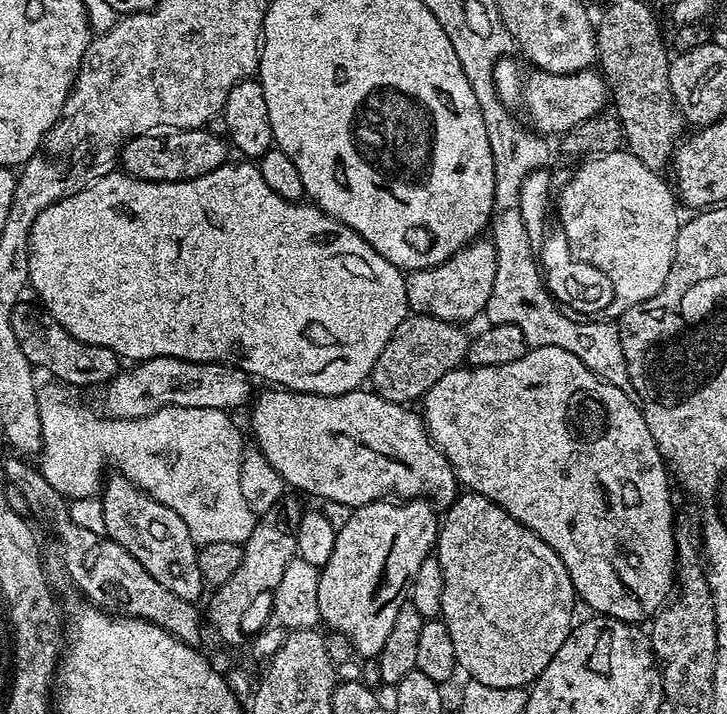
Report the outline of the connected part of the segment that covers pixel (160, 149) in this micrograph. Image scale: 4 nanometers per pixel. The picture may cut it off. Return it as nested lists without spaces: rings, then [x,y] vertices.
[[[207,127],[185,128],[125,140],[118,152],[118,164],[129,176],[139,180],[178,182],[202,178],[202,174],[218,170],[229,159],[228,152],[230,148],[223,135],[209,132]]]

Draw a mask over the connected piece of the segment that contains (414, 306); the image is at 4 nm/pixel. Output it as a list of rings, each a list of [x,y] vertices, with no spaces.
[[[477,238],[438,266],[408,272],[404,281],[406,302],[415,315],[433,316],[442,322],[463,325],[464,320],[472,320],[487,309],[490,290],[494,290],[495,273],[495,244],[491,239]]]

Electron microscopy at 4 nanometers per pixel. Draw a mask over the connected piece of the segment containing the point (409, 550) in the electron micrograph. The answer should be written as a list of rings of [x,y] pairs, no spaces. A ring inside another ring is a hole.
[[[388,498],[373,500],[370,504],[353,508],[350,522],[336,530],[334,554],[330,554],[330,562],[320,569],[318,610],[321,621],[325,625],[328,623],[338,635],[345,636],[358,655],[376,658],[382,646],[386,646],[386,638],[394,626],[394,618],[398,618],[408,585],[412,583],[414,574],[418,574],[418,566],[422,566],[427,556],[433,555],[436,547],[438,512],[436,516],[435,510],[424,498],[408,498],[403,502],[393,502]]]

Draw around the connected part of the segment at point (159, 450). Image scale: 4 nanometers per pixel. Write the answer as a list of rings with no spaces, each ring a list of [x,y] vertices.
[[[56,392],[40,396],[40,421],[42,428],[48,428],[48,448],[80,448],[80,499],[96,496],[101,491],[104,467],[113,464],[119,475],[162,502],[162,506],[170,506],[170,510],[186,522],[186,530],[190,530],[192,540],[229,540],[243,545],[250,538],[257,517],[250,506],[246,506],[246,498],[242,498],[242,485],[238,482],[242,443],[240,432],[228,412],[205,408],[163,408],[137,420],[110,420],[89,408],[83,408]]]

